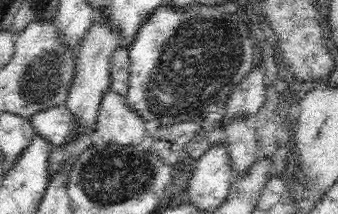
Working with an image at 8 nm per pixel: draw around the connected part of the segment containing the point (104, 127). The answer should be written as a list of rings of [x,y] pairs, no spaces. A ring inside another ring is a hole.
[[[110,88],[101,98],[95,133],[100,142],[137,146],[145,136],[145,120],[127,102],[125,96]]]

